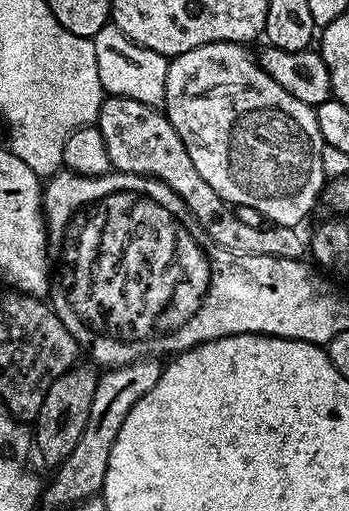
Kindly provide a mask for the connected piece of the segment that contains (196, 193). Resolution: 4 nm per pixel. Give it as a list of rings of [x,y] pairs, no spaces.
[[[111,95],[103,98],[96,126],[106,146],[109,166],[115,171],[148,175],[171,187],[202,227],[202,234],[211,239],[215,247],[222,251],[235,251],[237,255],[303,258],[304,239],[297,235],[299,232],[295,228],[273,225],[253,227],[240,221],[237,210],[220,198],[216,189],[212,189],[212,185],[208,185],[200,173],[196,173],[196,165],[192,165],[188,149],[184,149],[184,141],[180,141],[180,133],[176,133],[168,117],[159,108],[128,97]]]

